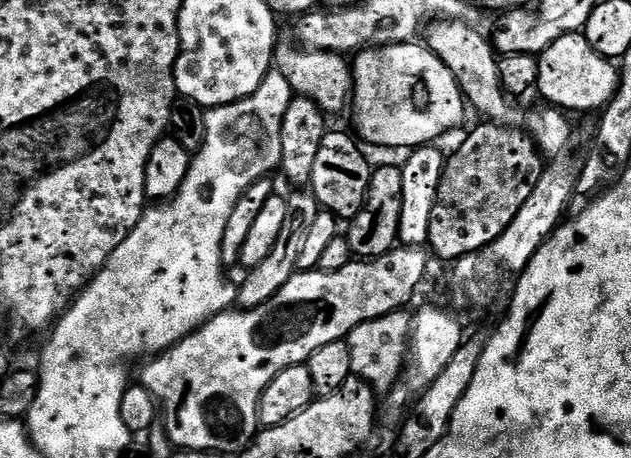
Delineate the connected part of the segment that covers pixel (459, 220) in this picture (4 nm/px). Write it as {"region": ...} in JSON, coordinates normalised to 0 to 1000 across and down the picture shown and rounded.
{"region":[[[808,269],[764,271],[770,273],[754,275],[732,319],[712,336],[694,441],[685,452],[678,544],[708,574],[792,522],[859,389],[862,336],[832,279],[815,282],[821,277]]]}

